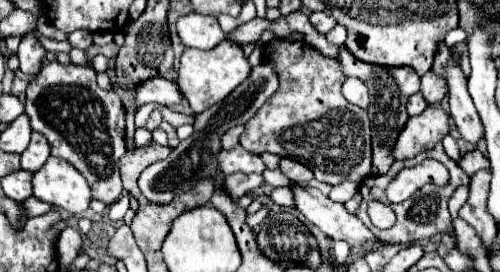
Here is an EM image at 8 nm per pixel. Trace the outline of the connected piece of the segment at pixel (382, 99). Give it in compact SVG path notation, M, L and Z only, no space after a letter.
M341 46L339 52L339 62L343 64L343 70L347 76L361 78L371 94L371 104L367 108L369 120L371 120L371 134L373 134L373 168L371 174L385 174L389 166L393 164L391 160L391 144L395 144L395 136L399 136L399 128L407 122L409 114L405 110L407 98L419 90L419 76L413 68L409 66L381 66L381 64L367 64L361 60L355 60L347 52L347 48Z

